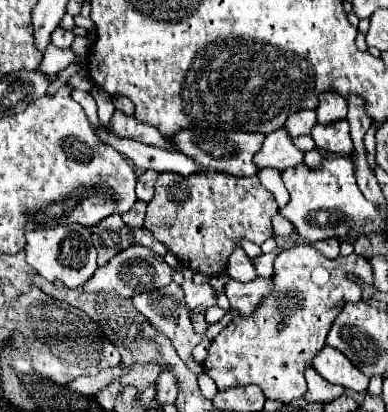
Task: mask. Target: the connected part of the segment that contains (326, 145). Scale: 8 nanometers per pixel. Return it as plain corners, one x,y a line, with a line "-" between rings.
338,121
332,125
316,125
312,129
312,139
316,141
316,147
332,151
336,155
352,155
354,143
350,139
348,121

